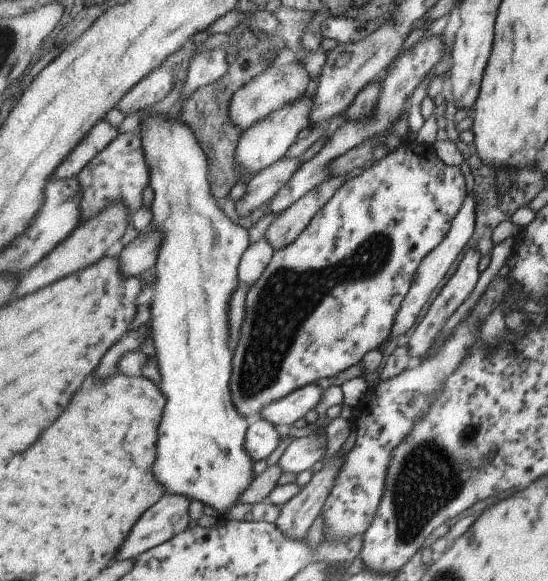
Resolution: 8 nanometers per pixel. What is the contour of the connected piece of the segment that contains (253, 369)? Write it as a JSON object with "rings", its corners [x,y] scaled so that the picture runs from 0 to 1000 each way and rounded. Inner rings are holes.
{"rings":[[[766,239],[737,243],[735,248],[693,277],[664,294],[659,303],[635,310],[622,320],[613,337],[571,375],[566,389],[547,404],[547,410],[527,425],[504,432],[500,448],[478,473],[478,478],[462,489],[453,508],[453,547],[443,561],[442,578],[431,602],[427,644],[423,645],[423,678],[429,697],[449,718],[474,716],[498,692],[522,685],[533,675],[555,668],[558,663],[580,657],[588,651],[613,647],[639,630],[662,623],[672,606],[693,601],[704,585],[715,583],[717,568],[726,554],[726,540],[757,489],[766,456],[779,441],[799,429],[816,413],[825,387],[845,360],[852,344],[852,303],[845,289],[814,282],[799,270],[799,262],[788,248],[770,246]]]}

